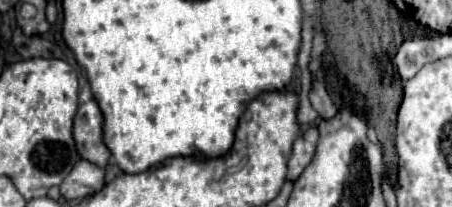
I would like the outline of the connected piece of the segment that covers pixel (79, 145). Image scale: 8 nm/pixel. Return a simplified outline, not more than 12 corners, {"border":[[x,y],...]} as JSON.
{"border":[[94,99],[74,117],[80,157],[106,167],[110,151],[102,141],[104,117]]}

